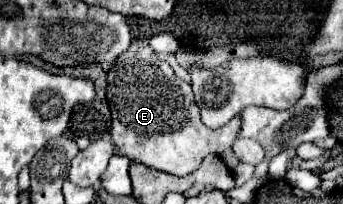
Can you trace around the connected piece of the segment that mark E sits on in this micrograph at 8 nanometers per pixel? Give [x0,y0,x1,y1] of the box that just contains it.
[107,41,241,177]

